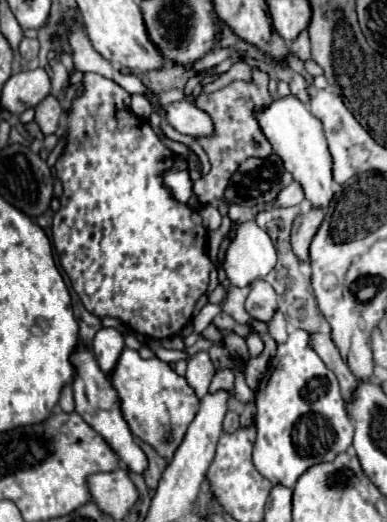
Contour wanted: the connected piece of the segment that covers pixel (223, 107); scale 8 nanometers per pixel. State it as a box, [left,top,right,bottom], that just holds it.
[193,66,273,204]

